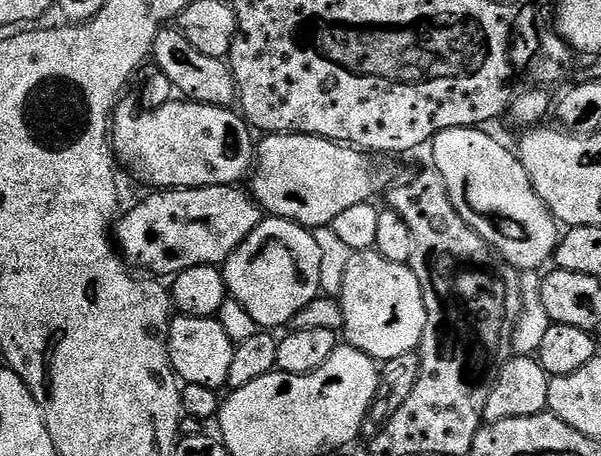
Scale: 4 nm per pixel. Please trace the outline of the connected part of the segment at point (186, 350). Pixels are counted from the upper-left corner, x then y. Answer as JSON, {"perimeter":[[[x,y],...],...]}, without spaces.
{"perimeter":[[[176,315],[168,326],[168,358],[172,370],[184,385],[223,390],[228,384],[230,362],[234,359],[235,350],[230,335],[222,331],[222,323],[216,317]]]}

